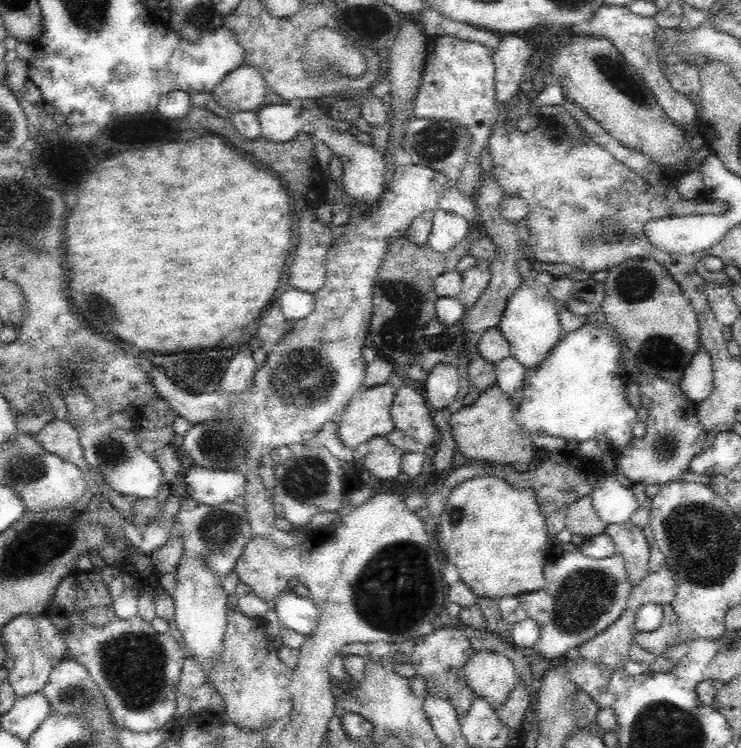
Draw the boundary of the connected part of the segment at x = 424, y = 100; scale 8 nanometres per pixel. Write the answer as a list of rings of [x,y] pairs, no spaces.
[[[450,35],[428,36],[426,64],[413,100],[413,116],[434,118],[438,121],[452,120],[469,130],[471,155],[453,187],[468,197],[476,197],[483,170],[479,155],[487,142],[497,120],[502,118],[502,108],[496,94],[494,49],[475,41],[458,39]]]

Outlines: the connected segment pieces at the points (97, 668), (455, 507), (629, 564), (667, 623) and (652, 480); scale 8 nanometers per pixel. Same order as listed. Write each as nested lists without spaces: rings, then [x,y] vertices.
[[[74,569],[58,585],[52,603],[45,613],[50,621],[69,639],[67,646],[81,666],[84,666],[90,677],[100,687],[106,705],[110,709],[114,723],[118,728],[132,732],[152,731],[163,728],[174,717],[177,705],[178,682],[182,678],[182,668],[188,653],[169,633],[158,633],[150,621],[143,620],[138,613],[128,620],[114,619],[102,626],[90,625],[84,621],[84,610],[90,606],[106,606],[112,603],[107,585],[101,580],[100,573],[93,570]]]
[[[477,476],[452,488],[445,499],[441,521],[437,526],[437,541],[447,560],[456,566],[459,578],[478,597],[500,600],[504,596],[518,596],[544,588],[544,564],[547,563],[548,531],[545,516],[530,488],[514,490],[508,481],[495,476]]]
[[[630,519],[622,524],[609,524],[605,531],[614,541],[615,552],[623,556],[630,585],[636,586],[651,573],[648,558],[652,545],[646,541],[643,531]]]
[[[671,603],[665,604],[664,620],[660,626],[652,632],[638,631],[635,634],[635,642],[639,644],[642,649],[654,653],[657,656],[665,653],[667,648],[672,647],[671,644],[677,635],[676,613],[673,611]]]
[[[642,372],[637,377],[642,398],[650,401],[648,406],[648,417],[645,420],[646,434],[641,439],[633,437],[628,444],[617,454],[616,470],[627,476],[633,484],[641,483],[645,486],[650,484],[663,485],[678,480],[680,474],[689,471],[689,466],[694,456],[698,456],[702,450],[706,450],[706,432],[704,426],[696,416],[698,402],[690,400],[679,385],[680,380],[668,380],[665,377],[656,376]]]

